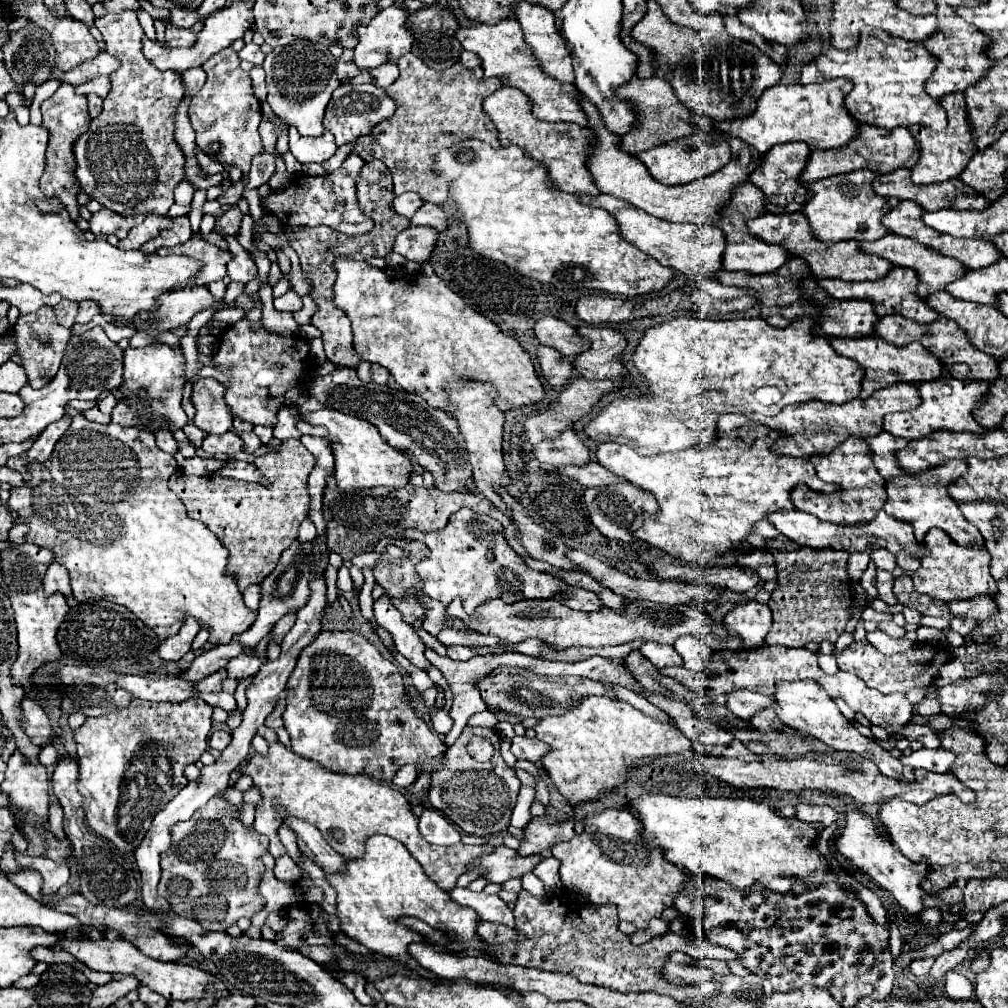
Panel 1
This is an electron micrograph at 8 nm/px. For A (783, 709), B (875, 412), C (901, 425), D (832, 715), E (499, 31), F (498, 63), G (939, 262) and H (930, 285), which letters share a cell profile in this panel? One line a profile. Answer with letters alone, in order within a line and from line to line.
A D
B
C
E F
G H

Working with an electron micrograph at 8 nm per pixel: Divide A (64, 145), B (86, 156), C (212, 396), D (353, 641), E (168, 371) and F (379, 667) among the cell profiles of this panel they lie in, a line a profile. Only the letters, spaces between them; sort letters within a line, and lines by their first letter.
A
B
C
D F
E

